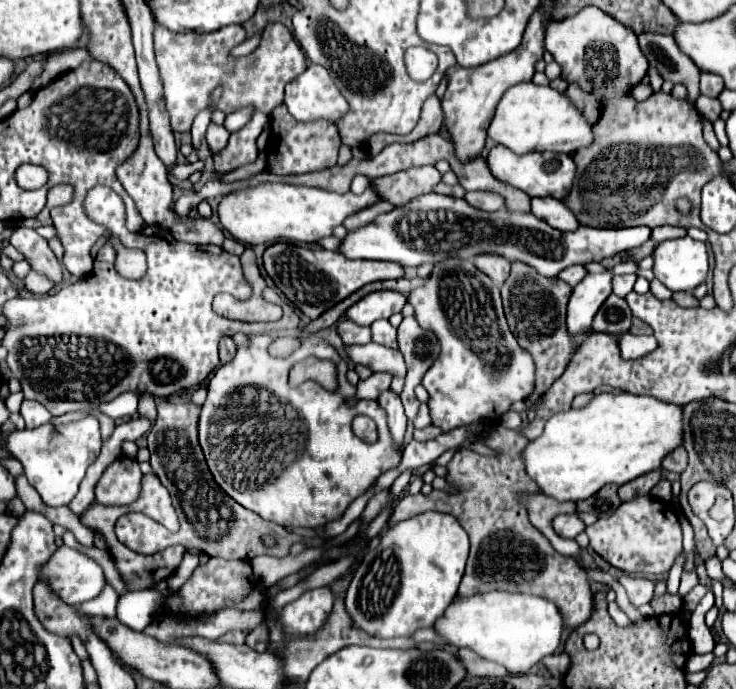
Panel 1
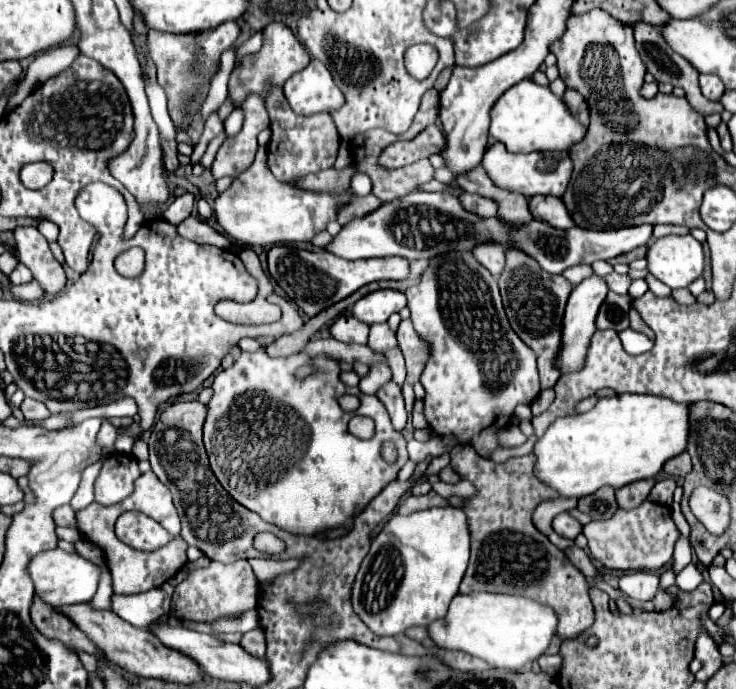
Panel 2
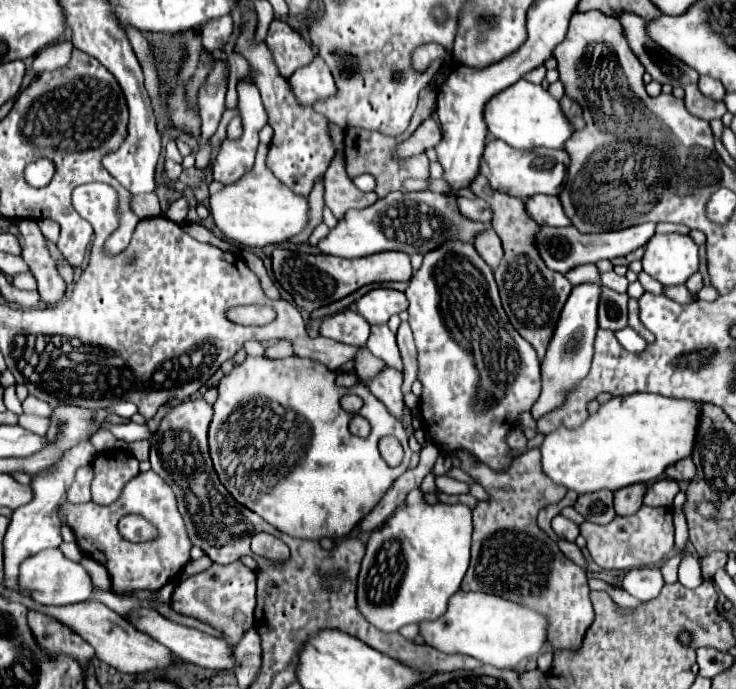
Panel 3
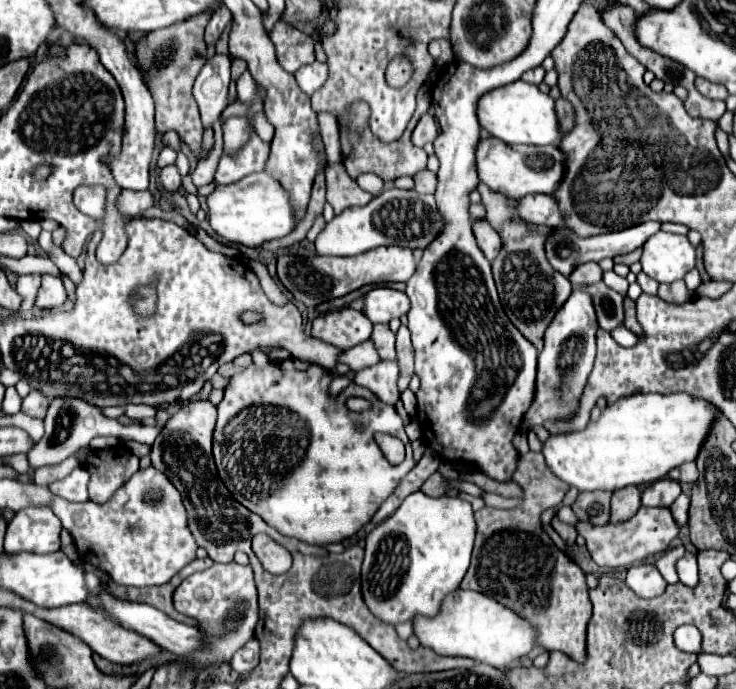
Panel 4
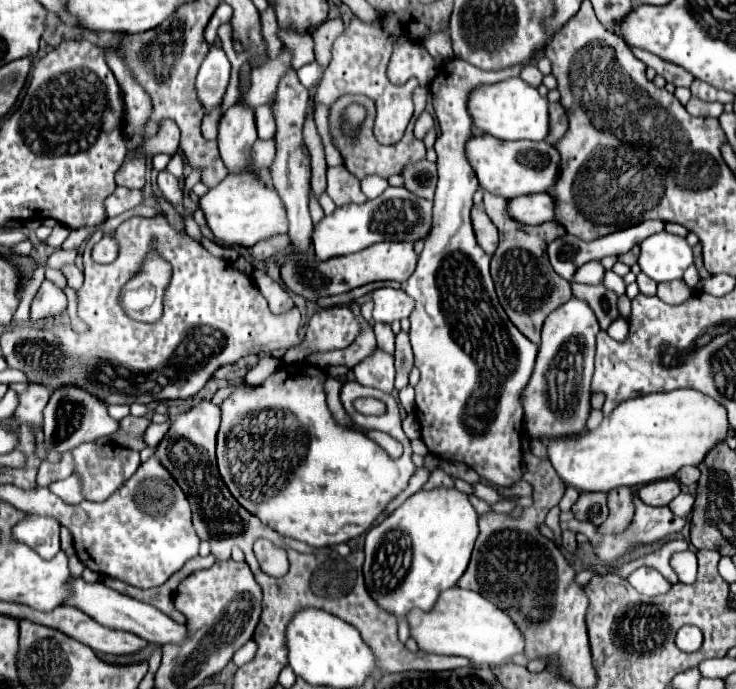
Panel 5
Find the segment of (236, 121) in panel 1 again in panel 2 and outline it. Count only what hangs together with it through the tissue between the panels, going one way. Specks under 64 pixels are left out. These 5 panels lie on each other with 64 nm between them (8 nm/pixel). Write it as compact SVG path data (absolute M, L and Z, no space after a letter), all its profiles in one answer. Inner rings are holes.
M234 110L234 112L224 120L226 134L228 134L228 136L238 134L240 128L242 128L242 122L244 122L244 112L242 112L242 110Z

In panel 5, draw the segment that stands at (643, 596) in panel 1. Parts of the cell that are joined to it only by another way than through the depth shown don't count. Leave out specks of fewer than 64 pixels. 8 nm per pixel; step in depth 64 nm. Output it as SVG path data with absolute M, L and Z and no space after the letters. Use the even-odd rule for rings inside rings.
M640 566L628 576L628 582L644 596L660 596L670 590L670 582L656 570L648 566Z

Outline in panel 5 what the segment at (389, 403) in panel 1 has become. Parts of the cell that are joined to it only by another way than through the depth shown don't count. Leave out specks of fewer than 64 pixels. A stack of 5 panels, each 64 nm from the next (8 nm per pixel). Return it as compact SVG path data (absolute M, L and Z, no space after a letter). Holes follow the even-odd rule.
M380 350L374 352L374 356L362 360L356 368L354 368L354 376L356 382L362 386L370 386L370 388L378 388L386 394L394 392L394 356L384 354Z

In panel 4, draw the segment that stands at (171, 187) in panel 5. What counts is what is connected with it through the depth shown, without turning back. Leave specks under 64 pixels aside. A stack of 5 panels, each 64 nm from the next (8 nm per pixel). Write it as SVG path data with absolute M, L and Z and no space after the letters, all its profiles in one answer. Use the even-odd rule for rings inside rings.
M174 164L162 168L162 172L160 172L160 180L162 180L164 190L168 190L168 192L178 190L178 188L180 188L180 172L178 172L178 168L176 168Z

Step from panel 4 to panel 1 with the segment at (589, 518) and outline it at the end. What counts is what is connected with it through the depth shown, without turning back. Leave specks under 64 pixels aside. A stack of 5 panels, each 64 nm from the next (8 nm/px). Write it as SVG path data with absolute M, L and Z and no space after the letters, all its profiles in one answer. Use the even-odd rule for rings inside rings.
M606 484L604 488L600 488L600 492L590 496L588 500L576 502L576 512L592 512L598 518L606 518L620 504L622 504L622 500L618 496L618 486L616 484Z

